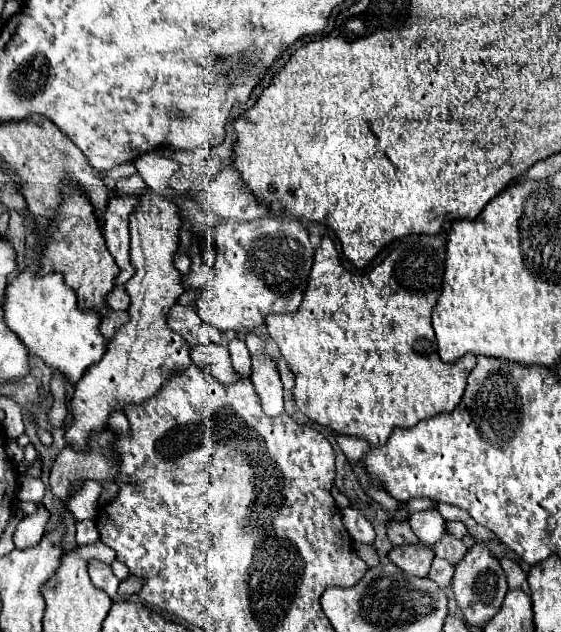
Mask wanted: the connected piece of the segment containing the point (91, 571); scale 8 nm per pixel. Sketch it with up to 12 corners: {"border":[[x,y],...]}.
{"border":[[88,562],[88,574],[94,586],[116,600],[120,580],[110,564]]}

